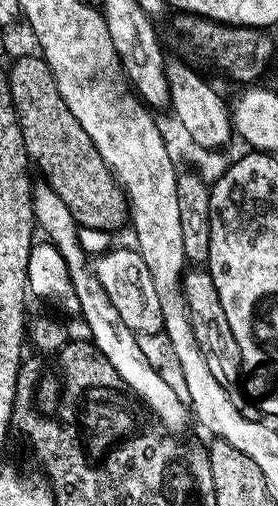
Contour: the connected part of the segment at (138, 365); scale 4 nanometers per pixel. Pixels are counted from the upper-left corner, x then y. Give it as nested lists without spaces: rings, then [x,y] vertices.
[[[39,182],[34,185],[31,201],[35,211],[35,223],[38,231],[43,232],[48,241],[61,250],[61,258],[65,258],[65,266],[69,266],[69,278],[73,282],[73,290],[77,290],[77,302],[79,303],[78,315],[83,316],[87,323],[86,335],[90,341],[95,344],[97,350],[109,360],[110,366],[117,370],[125,382],[129,382],[132,391],[147,406],[147,411],[163,424],[164,427],[172,434],[180,434],[187,428],[187,416],[189,420],[188,405],[183,404],[181,399],[177,398],[176,391],[165,384],[164,379],[149,366],[148,359],[138,345],[137,334],[117,314],[117,310],[111,302],[109,296],[97,282],[94,271],[89,267],[89,256],[83,253],[83,244],[79,241],[81,229],[76,224],[73,214],[69,214],[69,206],[61,202],[61,198],[49,187],[46,182]]]

